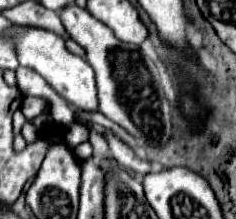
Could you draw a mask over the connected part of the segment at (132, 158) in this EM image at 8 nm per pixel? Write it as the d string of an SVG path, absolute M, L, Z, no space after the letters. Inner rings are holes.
M106 136L106 140L108 140L108 144L110 144L112 156L118 158L118 162L122 162L122 166L126 166L126 168L130 168L130 170L134 170L134 172L138 172L138 174L148 174L148 172L152 170L152 164L150 164L148 160L138 158L138 156L134 154L134 150L132 150L128 144L124 144L120 138L116 138L116 136Z

